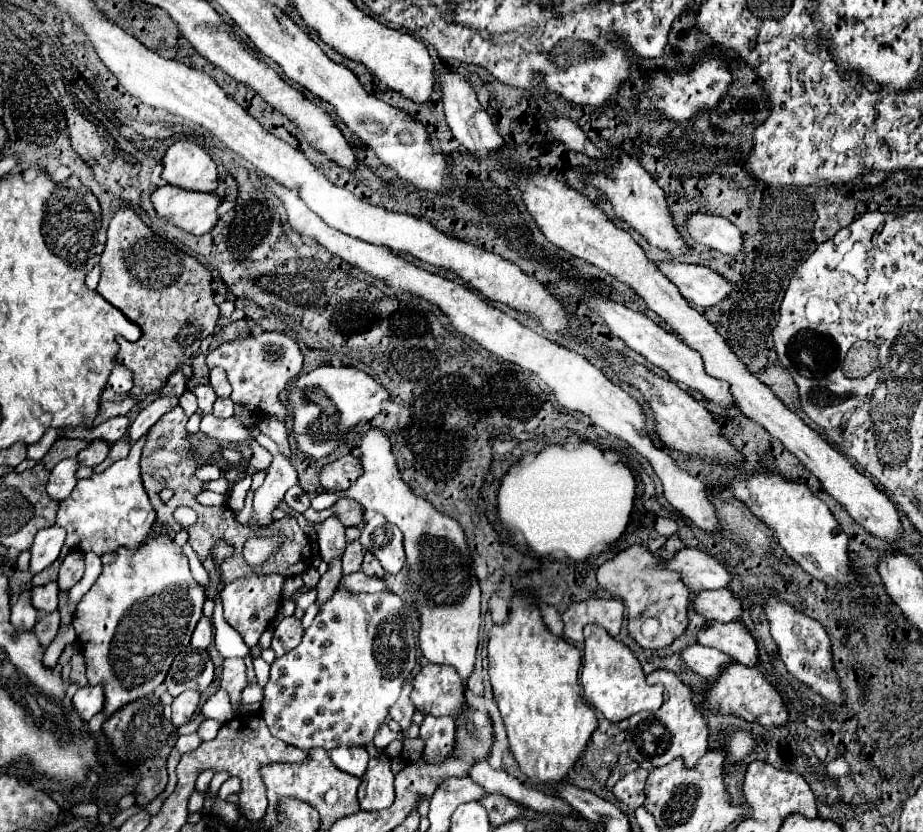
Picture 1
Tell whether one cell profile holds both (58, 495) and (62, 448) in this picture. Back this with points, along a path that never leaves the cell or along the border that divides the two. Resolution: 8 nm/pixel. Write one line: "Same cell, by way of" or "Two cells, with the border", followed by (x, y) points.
Two cells, with the border (50, 472), (58, 465), (58, 462), (64, 461), (65, 459), (76, 458)

